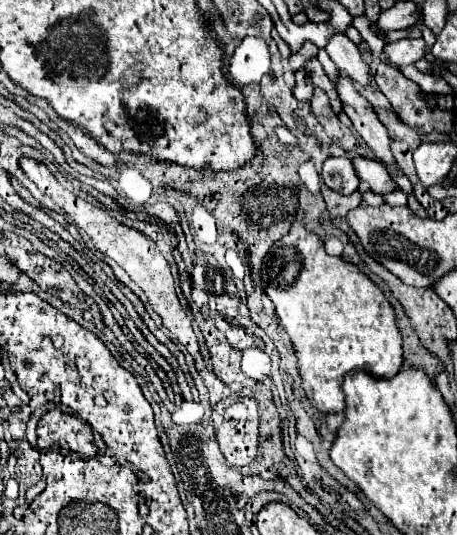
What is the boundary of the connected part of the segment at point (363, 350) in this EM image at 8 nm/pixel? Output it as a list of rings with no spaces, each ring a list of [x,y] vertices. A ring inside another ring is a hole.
[[[294,223],[290,233],[276,241],[260,271],[264,291],[276,307],[280,325],[286,329],[298,357],[300,357],[300,377],[302,387],[310,405],[322,413],[342,413],[346,409],[346,399],[342,391],[344,375],[350,369],[362,369],[374,377],[388,379],[394,377],[402,367],[402,339],[396,327],[394,309],[386,301],[378,285],[374,285],[356,265],[346,263],[340,257],[332,257],[324,251],[324,243],[304,229],[302,223]]]

